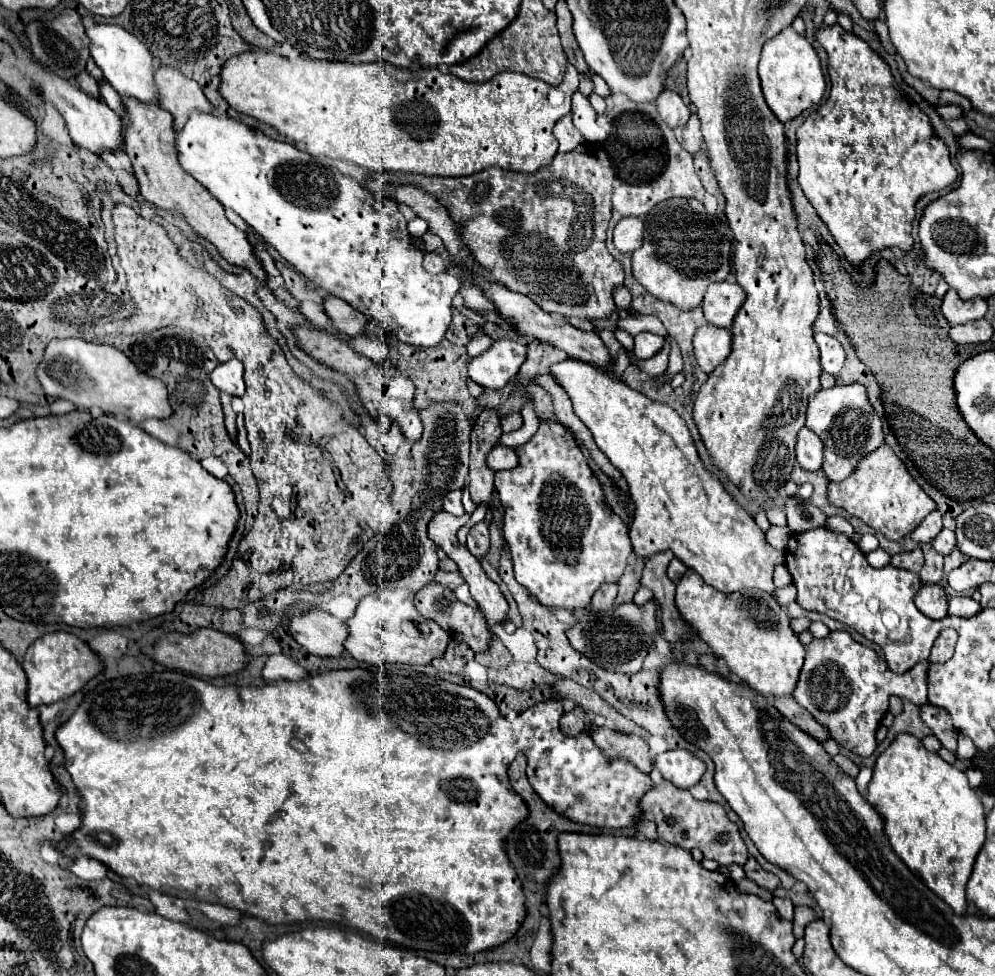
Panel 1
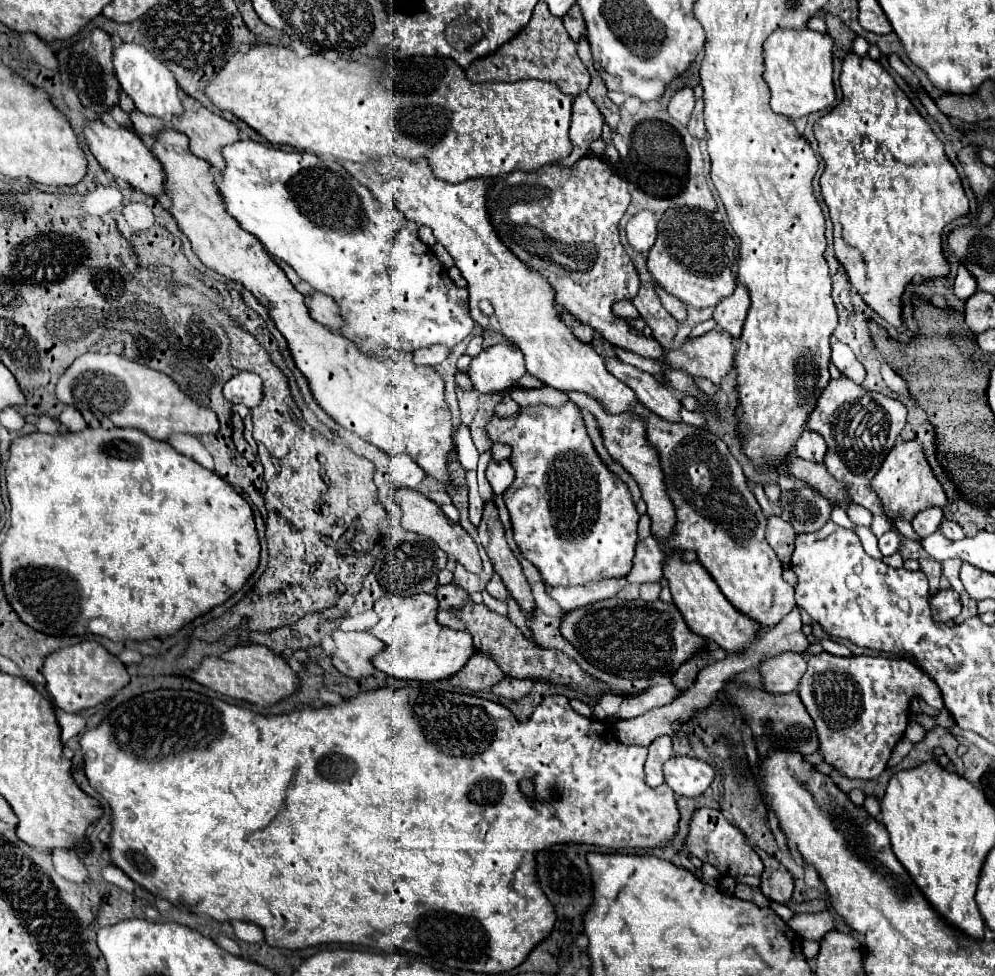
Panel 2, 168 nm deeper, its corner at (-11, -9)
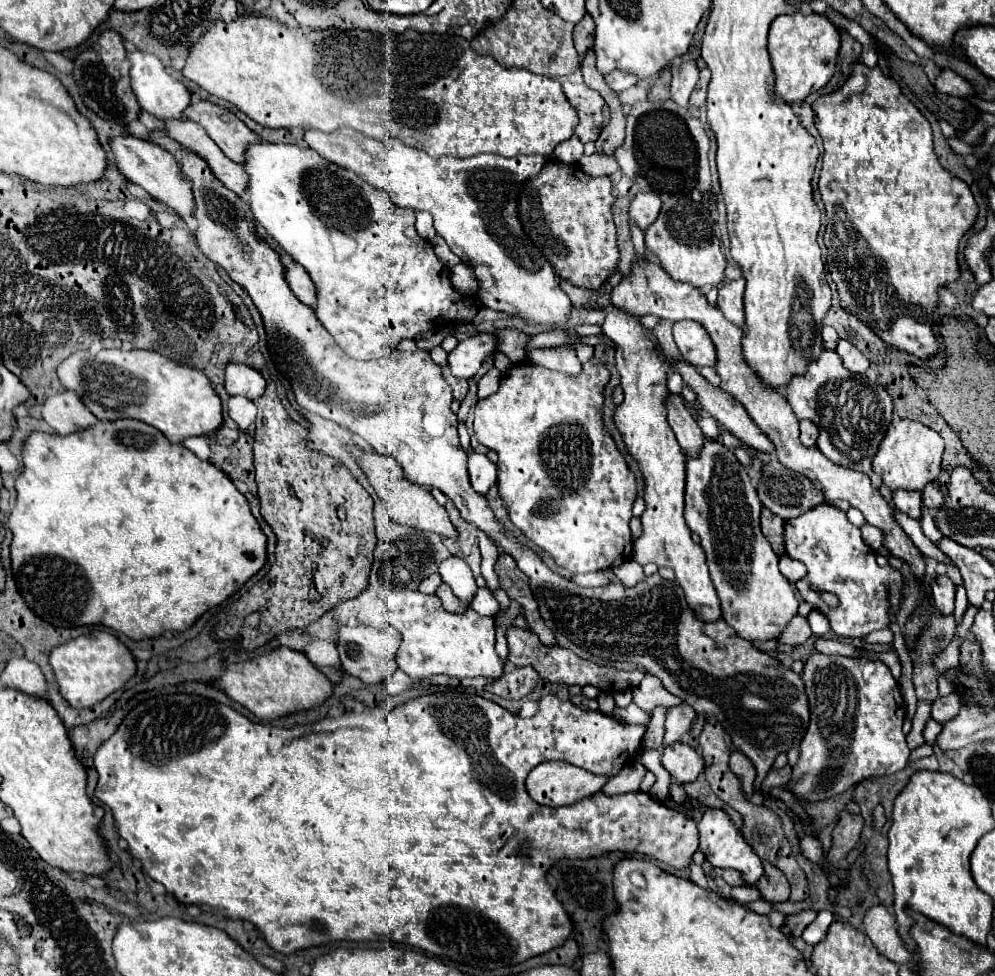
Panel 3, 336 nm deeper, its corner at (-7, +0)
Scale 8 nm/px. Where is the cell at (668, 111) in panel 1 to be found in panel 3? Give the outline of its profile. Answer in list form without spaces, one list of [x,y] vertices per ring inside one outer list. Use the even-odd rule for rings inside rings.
[[[675,61],[671,65],[673,81],[671,81],[671,99],[679,107],[687,107],[689,95],[699,79],[699,69],[693,61]]]

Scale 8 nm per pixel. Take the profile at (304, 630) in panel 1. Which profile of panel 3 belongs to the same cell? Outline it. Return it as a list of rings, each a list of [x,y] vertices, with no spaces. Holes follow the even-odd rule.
[[[341,625],[337,629],[337,651],[341,655],[341,667],[353,675],[359,677],[363,683],[381,683],[385,677],[389,677],[395,669],[395,653],[397,653],[397,645],[401,643],[401,635],[395,629],[385,631],[377,631],[375,627],[369,625]]]

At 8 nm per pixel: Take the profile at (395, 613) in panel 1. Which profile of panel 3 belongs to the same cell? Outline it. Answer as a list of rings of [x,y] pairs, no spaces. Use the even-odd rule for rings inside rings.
[[[391,591],[383,599],[385,623],[393,625],[401,635],[401,647],[397,651],[397,667],[411,679],[427,679],[431,675],[449,675],[457,679],[465,677],[501,677],[503,663],[495,653],[495,619],[483,617],[473,609],[465,613],[447,613],[437,595],[425,595],[421,591]]]

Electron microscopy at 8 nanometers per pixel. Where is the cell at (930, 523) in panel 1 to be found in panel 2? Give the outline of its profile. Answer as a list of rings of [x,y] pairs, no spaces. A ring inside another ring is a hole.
[[[929,508],[929,510],[921,510],[913,516],[913,530],[919,534],[919,536],[929,536],[933,532],[939,530],[939,524],[943,520],[943,512],[941,508]]]

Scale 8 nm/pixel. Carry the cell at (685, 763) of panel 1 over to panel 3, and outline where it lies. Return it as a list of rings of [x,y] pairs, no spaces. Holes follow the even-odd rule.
[[[673,743],[667,745],[663,751],[663,767],[669,771],[675,783],[687,785],[701,775],[705,763],[703,757],[693,747],[685,743]]]

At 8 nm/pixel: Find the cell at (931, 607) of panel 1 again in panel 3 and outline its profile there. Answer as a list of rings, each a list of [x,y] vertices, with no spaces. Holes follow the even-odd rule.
[[[935,577],[931,583],[931,599],[939,613],[949,615],[955,609],[955,583],[949,577]]]

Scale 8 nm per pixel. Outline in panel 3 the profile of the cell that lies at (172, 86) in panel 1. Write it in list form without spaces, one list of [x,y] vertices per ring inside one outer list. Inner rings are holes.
[[[209,101],[191,103],[183,117],[199,123],[207,135],[219,145],[219,149],[235,163],[243,161],[245,145],[253,141],[261,141],[241,119],[237,119],[229,109],[213,105]]]

